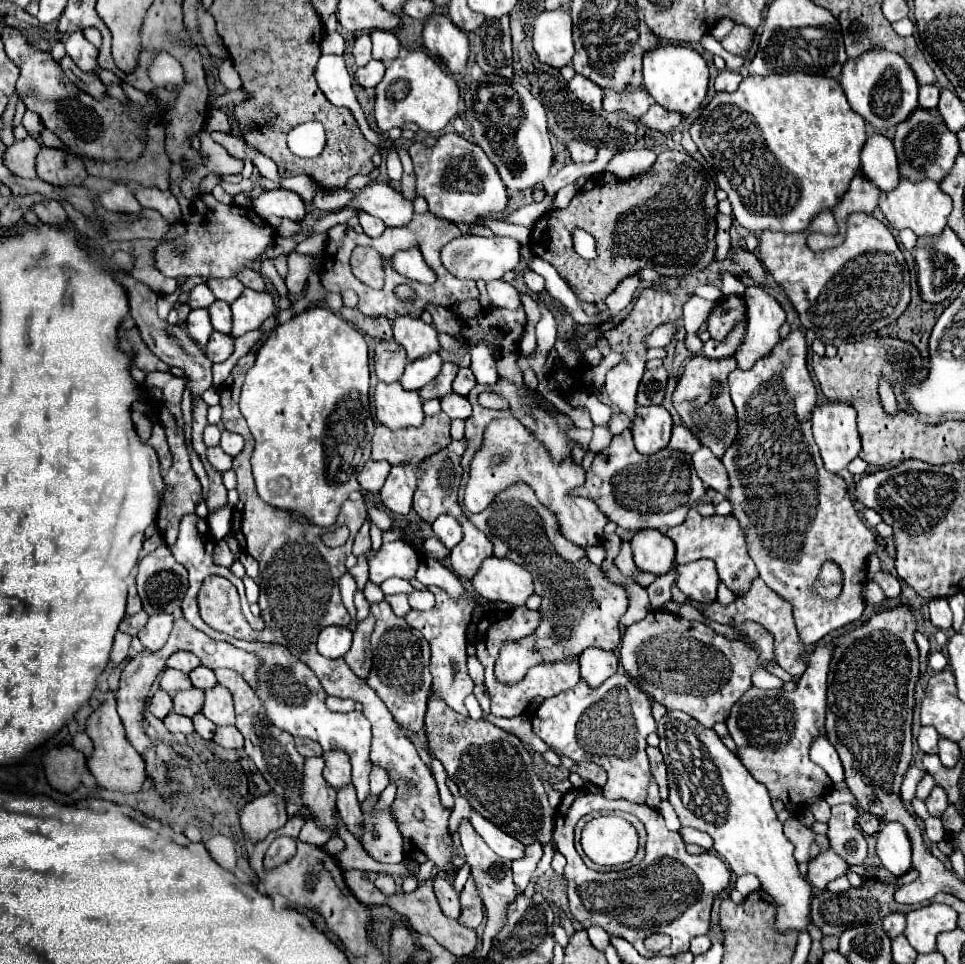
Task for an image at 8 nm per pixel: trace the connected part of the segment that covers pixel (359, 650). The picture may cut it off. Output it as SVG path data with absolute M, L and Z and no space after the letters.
M369 615L365 621L361 621L353 633L353 645L351 649L347 651L345 655L345 661L347 665L353 669L353 673L357 673L357 677L365 679L371 671L371 663L373 663L373 657L371 657L371 633L373 633L373 627L375 627L375 617Z

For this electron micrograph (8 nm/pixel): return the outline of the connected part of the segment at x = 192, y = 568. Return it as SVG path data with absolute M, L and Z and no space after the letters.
M187 513L187 515L183 515L181 517L181 523L179 523L179 535L177 535L177 541L169 547L171 549L171 553L173 553L173 557L189 571L189 589L187 589L187 593L185 593L185 599L183 599L183 613L185 613L185 619L193 625L193 627L197 627L197 629L201 629L203 633L207 633L209 637L213 637L213 639L223 639L223 635L221 633L217 633L217 631L213 631L203 619L201 619L201 615L199 615L199 609L195 609L195 601L197 601L197 593L199 593L199 589L201 589L201 583L205 581L205 577L209 577L209 575L219 575L219 577L225 577L225 579L229 579L229 581L235 585L241 602L241 610L245 618L247 619L249 625L256 631L261 631L264 629L265 624L263 624L263 619L260 616L254 616L250 610L250 604L247 600L245 587L241 578L236 577L227 567L219 567L219 565L215 565L213 563L213 559L211 559L211 551L213 551L213 545L215 545L215 541L213 541L213 535L209 533L209 527L207 527L207 521L205 519L201 519L201 517L197 517L195 513Z

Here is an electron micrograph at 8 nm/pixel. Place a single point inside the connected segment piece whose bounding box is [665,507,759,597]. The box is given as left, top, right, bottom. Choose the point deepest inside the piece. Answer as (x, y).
(721, 539)

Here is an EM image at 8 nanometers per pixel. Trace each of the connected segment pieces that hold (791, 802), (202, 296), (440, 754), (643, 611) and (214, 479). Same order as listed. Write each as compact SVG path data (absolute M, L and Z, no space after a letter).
M821 645L811 653L803 653L801 661L805 661L807 669L799 677L797 687L793 691L751 687L731 707L729 717L725 719L729 735L737 745L737 757L741 759L741 763L759 783L767 787L769 795L779 797L785 803L785 809L793 815L783 823L783 827L787 839L795 845L793 855L797 863L811 861L809 845L813 841L817 841L821 849L829 845L829 839L825 835L815 835L799 821L799 813L805 809L807 799L825 797L833 789L831 777L809 759L809 745L825 725L829 657L831 645Z
M197 285L197 287L191 291L187 305L189 305L191 309L199 309L199 307L209 307L213 301L215 301L215 297L213 297L213 293L207 289L207 285Z
M431 691L425 713L427 751L439 759L447 777L457 783L459 793L469 805L499 829L525 845L547 845L553 837L555 809L547 801L545 787L533 769L533 761L525 745L511 733L489 721L473 721L455 713L445 701Z
M631 581L631 591L627 591L627 595L629 595L629 607L627 607L627 613L621 617L621 623L625 627L645 619L645 615L651 611L651 603L649 603L647 591L643 587L639 587L637 583Z
M203 457L201 463L205 465L205 471L207 471L209 481L211 481L211 489L209 489L209 497L207 497L207 507L209 513L211 513L211 511L217 511L217 509L221 509L221 507L227 505L227 489L225 489L225 485L223 485L221 473L215 471L215 469L209 465L207 457Z

